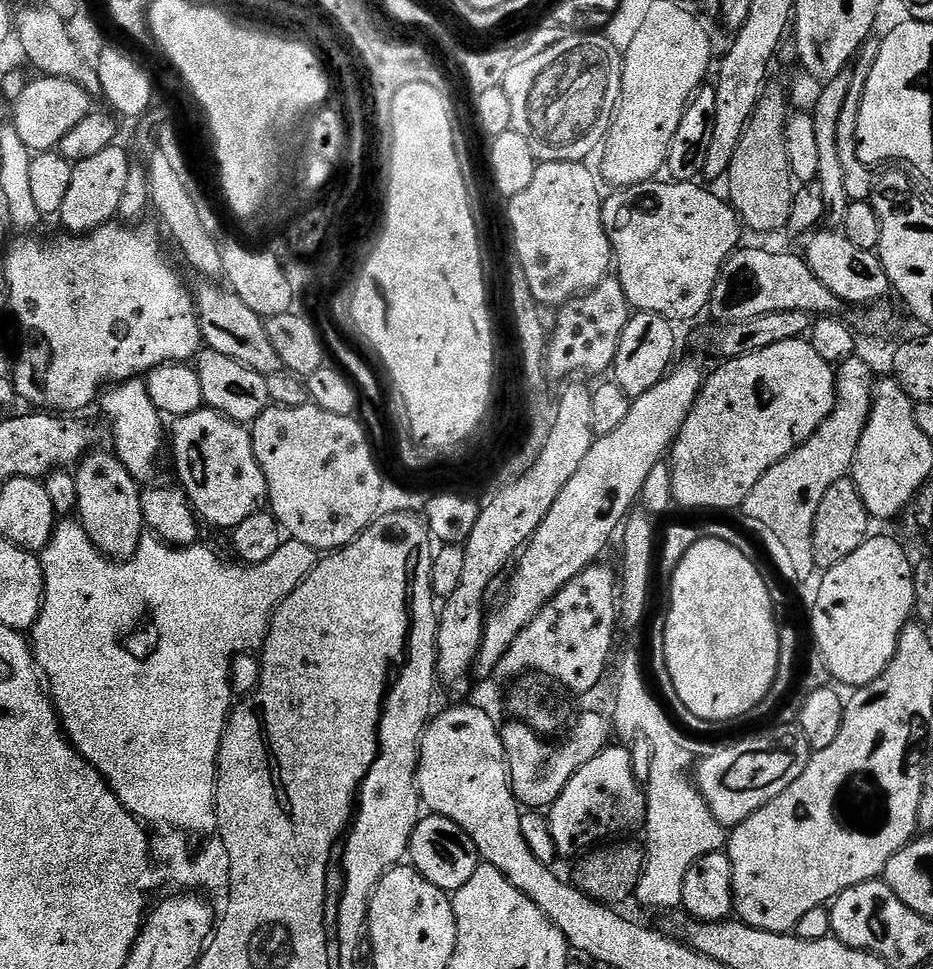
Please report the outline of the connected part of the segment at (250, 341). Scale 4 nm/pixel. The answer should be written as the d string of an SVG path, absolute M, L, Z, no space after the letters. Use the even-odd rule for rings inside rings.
M200 282L194 288L196 318L200 323L200 334L203 343L218 354L226 354L226 358L234 358L234 362L242 362L250 370L262 374L265 378L281 371L282 365L274 346L270 346L270 338L264 333L265 321L250 310L241 298L227 287L216 282Z

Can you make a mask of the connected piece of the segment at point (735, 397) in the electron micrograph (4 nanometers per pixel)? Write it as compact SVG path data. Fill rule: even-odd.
M804 338L778 342L778 346L766 346L766 350L758 350L754 354L735 356L733 360L724 360L721 365L721 368L716 368L713 372L707 373L705 382L700 387L698 398L670 449L672 498L677 505L681 504L684 508L739 509L744 503L746 494L750 494L750 490L754 490L754 486L758 486L758 478L762 478L762 474L766 474L766 470L770 470L775 464L782 462L782 458L789 456L797 446L805 444L814 434L814 430L818 430L818 426L822 426L822 422L832 413L836 401L836 374L833 365L828 364L826 358L821 358L818 350L814 350L811 342Z

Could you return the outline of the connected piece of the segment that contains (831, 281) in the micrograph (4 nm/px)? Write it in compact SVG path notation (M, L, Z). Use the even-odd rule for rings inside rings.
M816 230L803 241L804 249L802 255L808 262L808 268L818 274L818 282L834 290L834 294L845 305L856 304L855 306L867 306L881 303L884 295L889 295L890 285L888 275L884 269L879 255L875 251L858 249L849 242L839 231Z

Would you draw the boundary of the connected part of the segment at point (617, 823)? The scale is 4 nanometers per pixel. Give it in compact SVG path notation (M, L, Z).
M609 746L590 758L590 762L570 778L546 819L561 857L575 857L609 838L619 837L619 832L632 832L639 824L641 827L648 819L648 798L645 789L634 778L629 749Z

